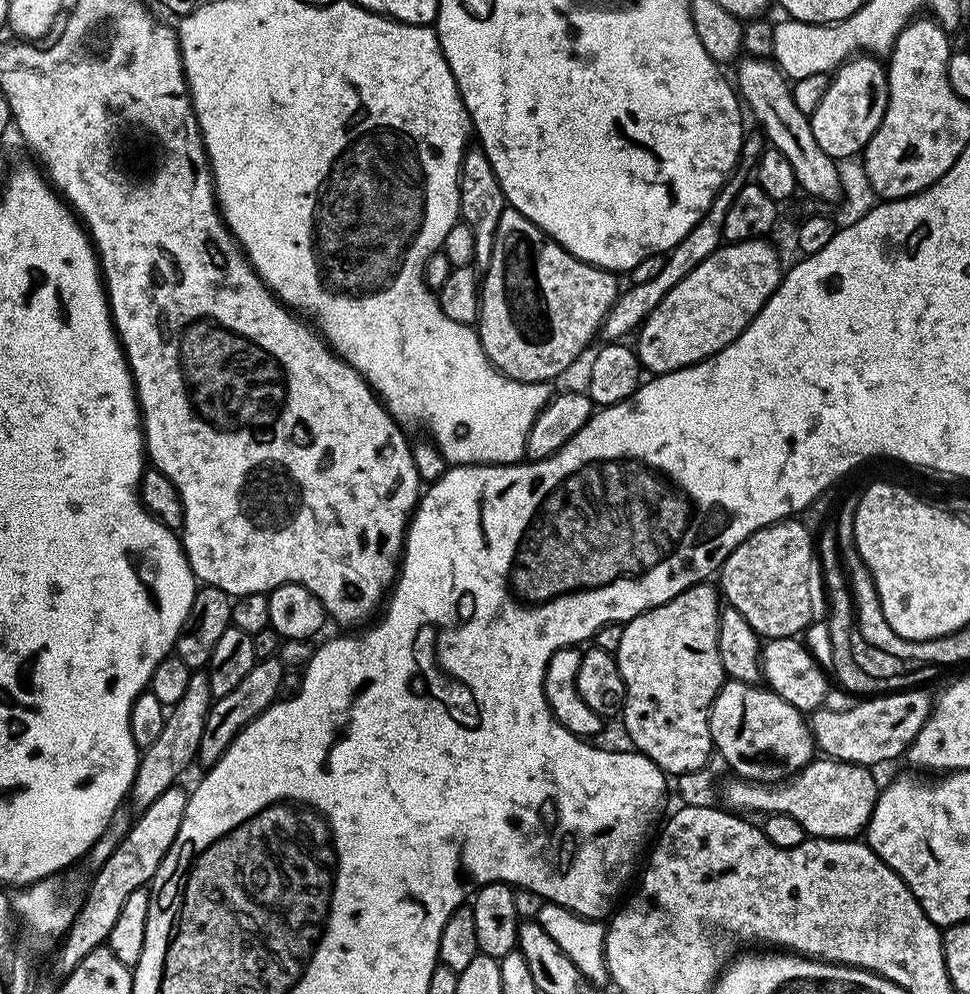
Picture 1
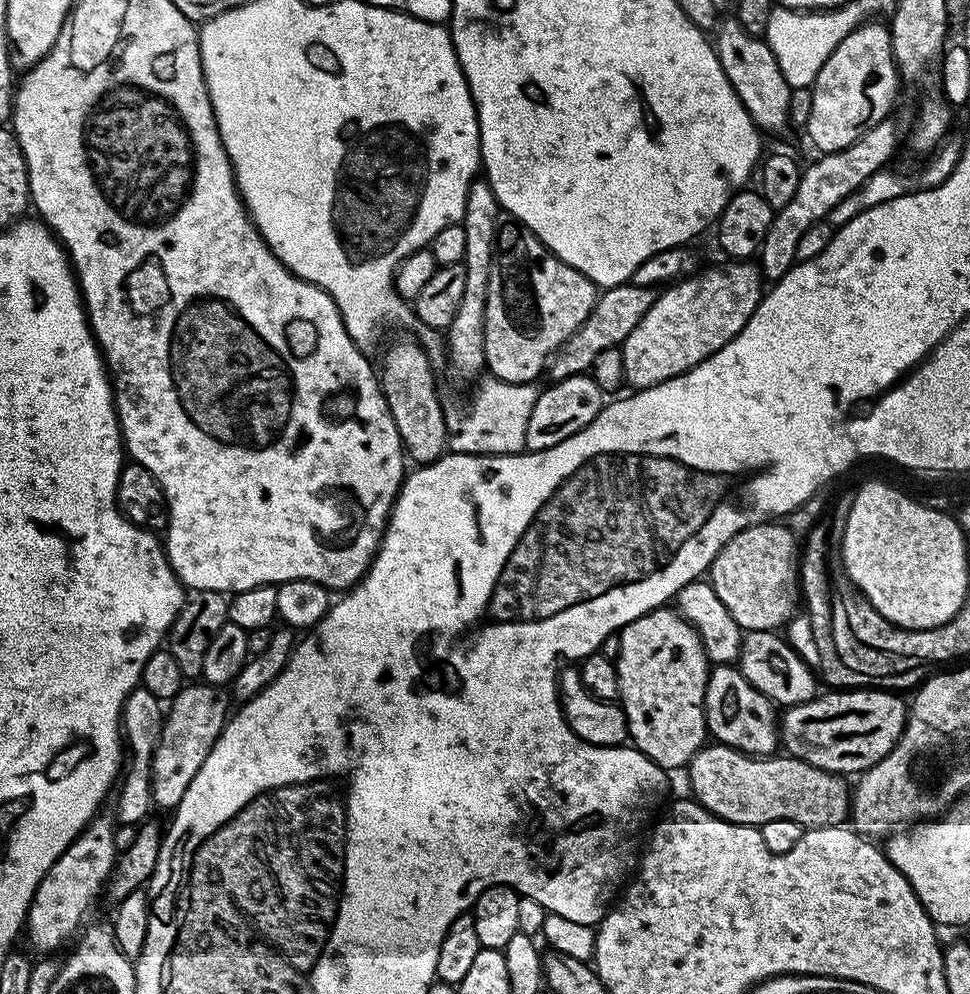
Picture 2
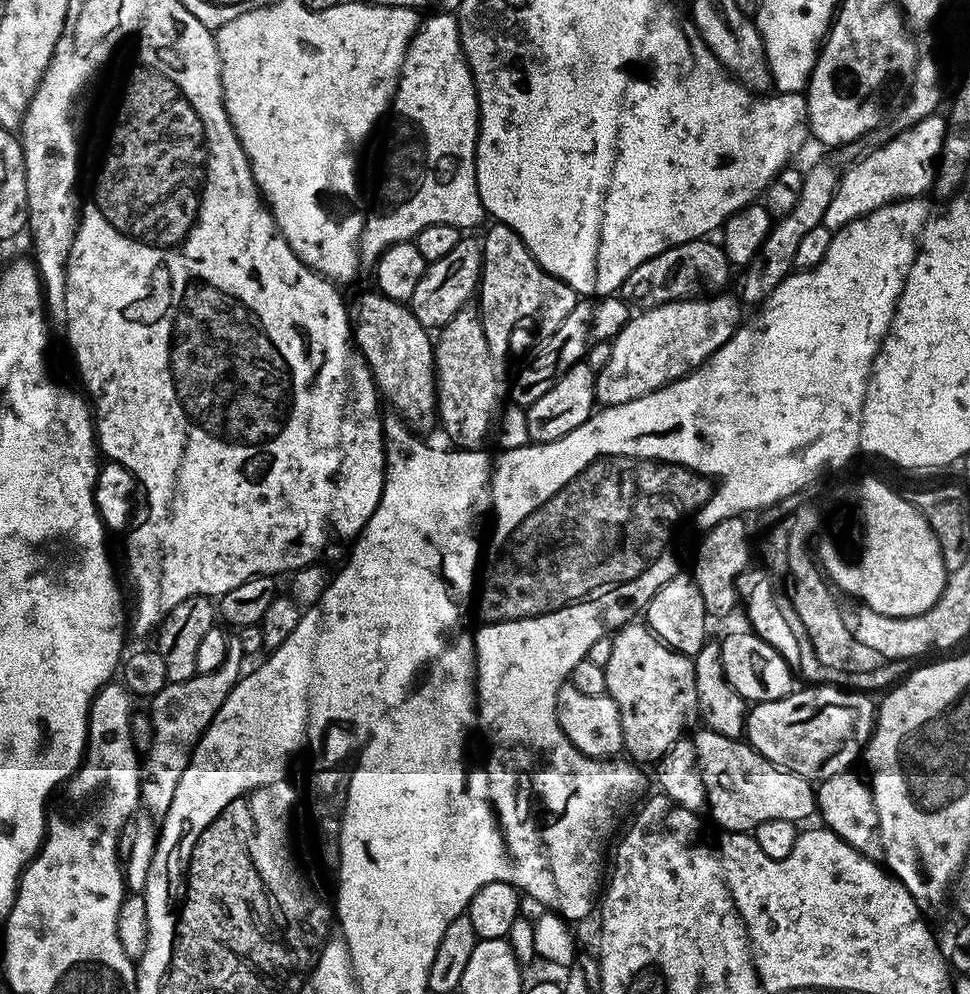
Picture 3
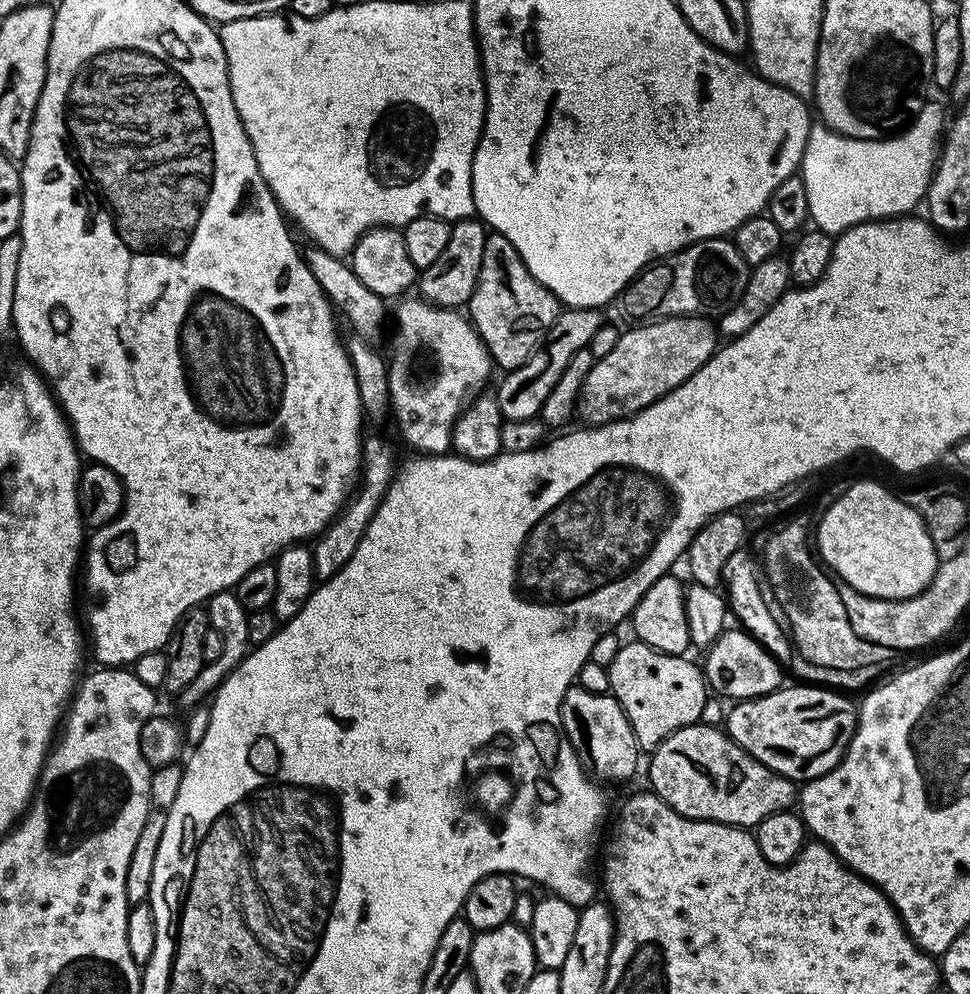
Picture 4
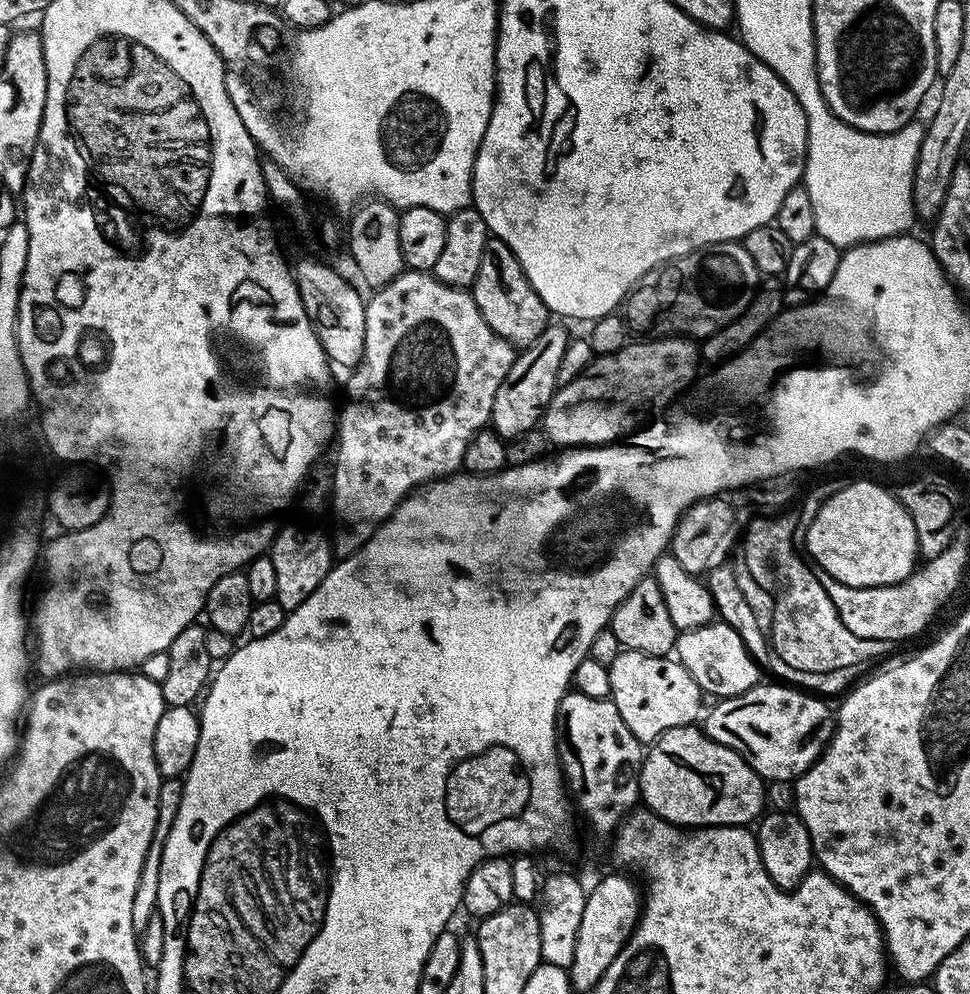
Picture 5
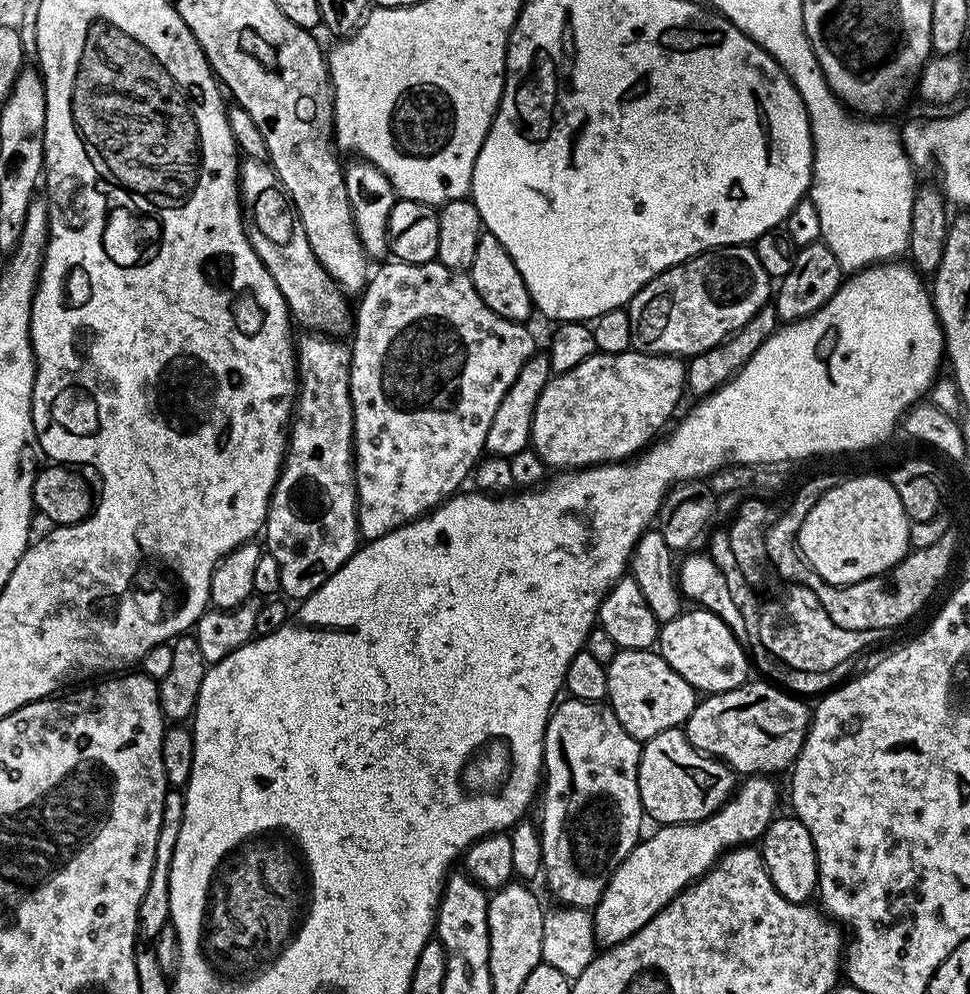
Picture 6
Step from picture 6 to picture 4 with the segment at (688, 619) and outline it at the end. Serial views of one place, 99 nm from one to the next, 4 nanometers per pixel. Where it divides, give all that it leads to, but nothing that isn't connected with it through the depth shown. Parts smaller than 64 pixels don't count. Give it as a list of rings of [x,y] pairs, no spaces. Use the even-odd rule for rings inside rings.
[[[725,630],[706,649],[708,656],[702,663],[702,671],[707,684],[713,693],[721,692],[729,696],[732,702],[752,700],[756,696],[768,695],[781,687],[780,669],[782,664],[771,655],[756,636],[747,631],[731,632]]]

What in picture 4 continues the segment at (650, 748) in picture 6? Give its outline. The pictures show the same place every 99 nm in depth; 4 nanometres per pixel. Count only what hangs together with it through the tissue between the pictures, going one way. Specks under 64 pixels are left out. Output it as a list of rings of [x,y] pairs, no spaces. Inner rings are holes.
[[[705,722],[682,727],[665,738],[651,753],[648,766],[649,787],[656,796],[684,817],[691,820],[713,820],[719,824],[734,824],[738,828],[751,829],[775,812],[791,809],[798,800],[798,788],[793,781],[772,772],[758,762],[719,728],[711,728]]]

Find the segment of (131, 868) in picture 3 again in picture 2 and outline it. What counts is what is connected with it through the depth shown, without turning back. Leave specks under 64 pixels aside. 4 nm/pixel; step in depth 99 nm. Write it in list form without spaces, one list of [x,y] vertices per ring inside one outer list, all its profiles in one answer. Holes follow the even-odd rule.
[[[188,682],[167,705],[162,738],[152,758],[152,804],[158,809],[174,810],[182,802],[182,794],[194,782],[194,774],[202,770],[206,754],[222,734],[230,719],[230,696],[223,687],[203,682]],[[197,683],[197,684],[196,684]],[[225,692],[225,693],[224,693]]]

